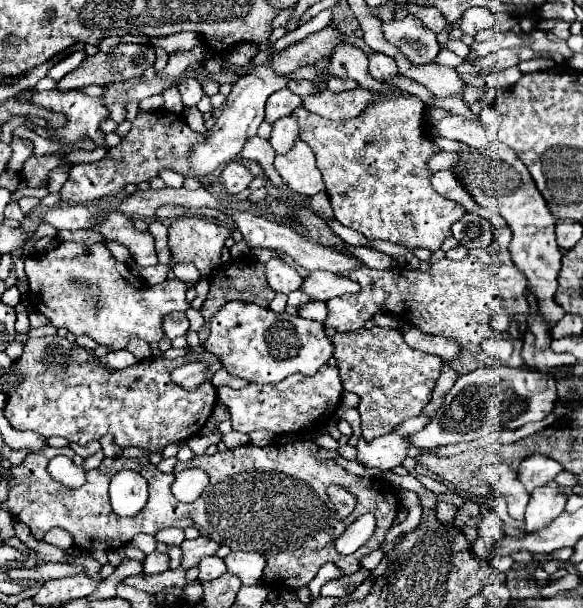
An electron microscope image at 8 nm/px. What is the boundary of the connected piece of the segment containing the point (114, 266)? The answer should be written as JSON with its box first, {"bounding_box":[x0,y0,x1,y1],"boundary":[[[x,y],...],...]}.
{"bounding_box":[25,242,189,350],"boundary":[[[61,242],[51,252],[25,258],[25,274],[29,278],[31,304],[37,312],[41,312],[49,320],[51,326],[65,328],[75,336],[87,334],[97,344],[109,346],[109,350],[123,350],[133,336],[145,342],[159,342],[161,338],[165,338],[161,330],[163,316],[173,310],[185,312],[189,308],[189,302],[185,300],[187,288],[181,280],[175,278],[154,286],[147,285],[131,274],[131,270],[123,262],[117,262],[113,258],[105,242],[93,244],[91,248],[85,248],[83,244],[73,244],[73,242]]]}

